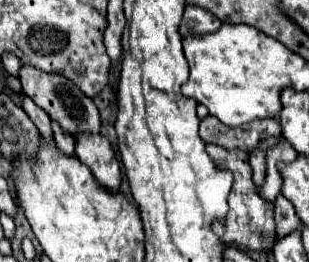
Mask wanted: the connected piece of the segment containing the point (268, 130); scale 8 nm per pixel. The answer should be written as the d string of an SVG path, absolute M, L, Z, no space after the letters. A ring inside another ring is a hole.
M208 116L200 122L202 140L214 142L228 150L240 148L240 150L252 152L260 140L264 140L268 136L280 136L280 134L282 134L282 126L274 118L256 120L246 126L236 126L236 128L230 128L226 124L218 122L214 116Z

